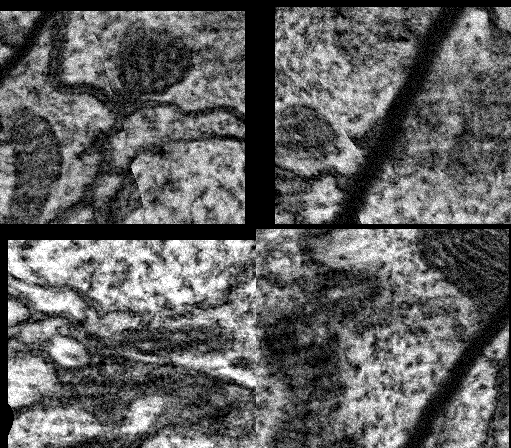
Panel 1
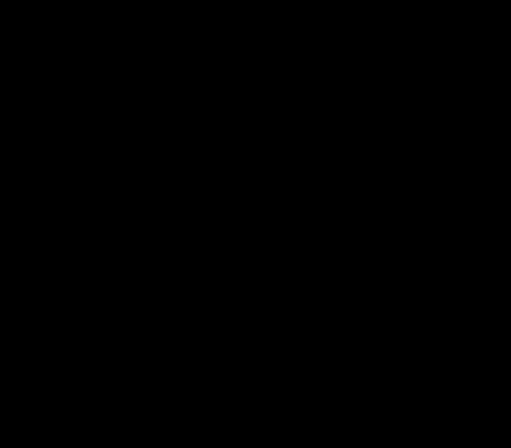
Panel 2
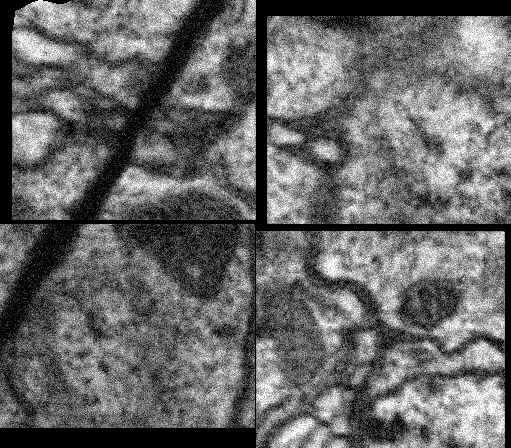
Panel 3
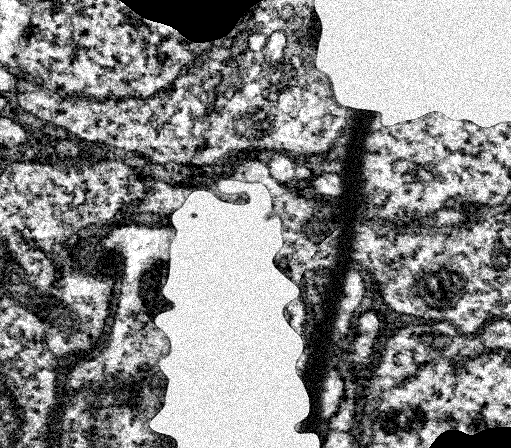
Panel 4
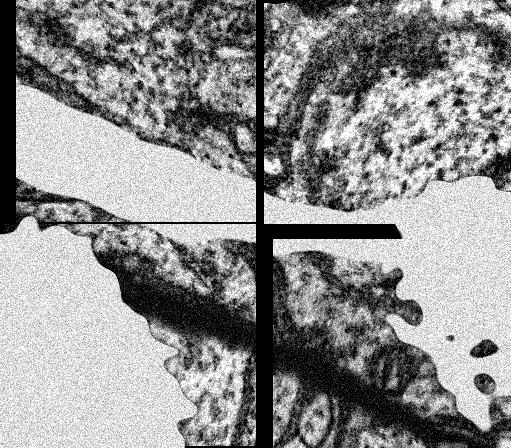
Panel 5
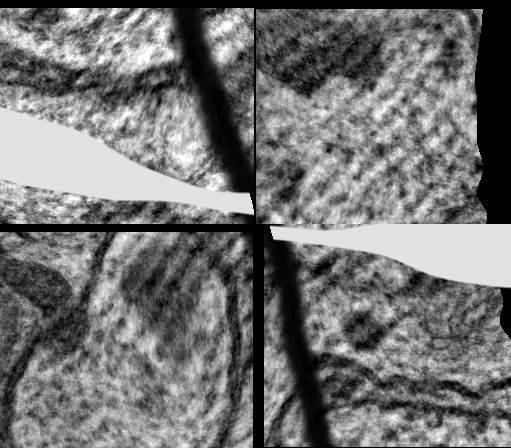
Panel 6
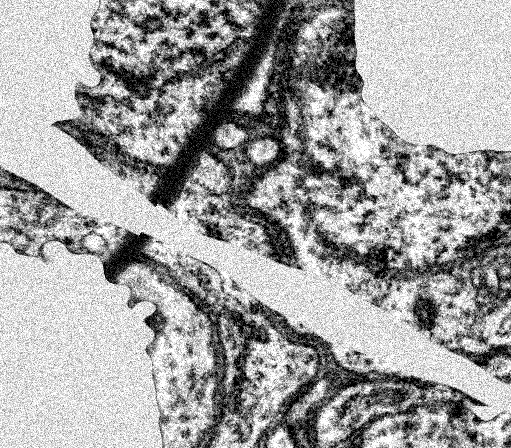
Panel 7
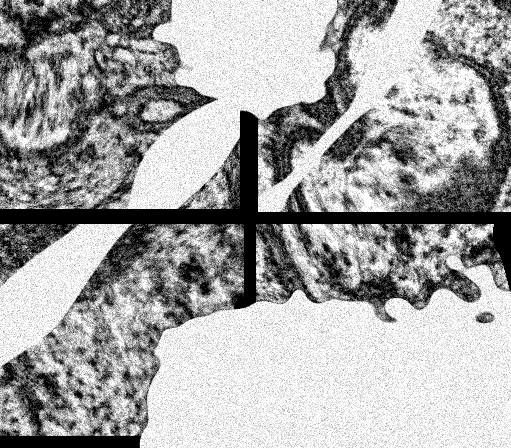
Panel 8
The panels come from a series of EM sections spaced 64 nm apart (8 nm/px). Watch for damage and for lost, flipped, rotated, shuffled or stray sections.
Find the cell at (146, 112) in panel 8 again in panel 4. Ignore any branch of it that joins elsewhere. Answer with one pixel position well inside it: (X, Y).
(287, 172)

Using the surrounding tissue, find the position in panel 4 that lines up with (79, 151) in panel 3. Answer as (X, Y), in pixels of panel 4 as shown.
(29, 178)

